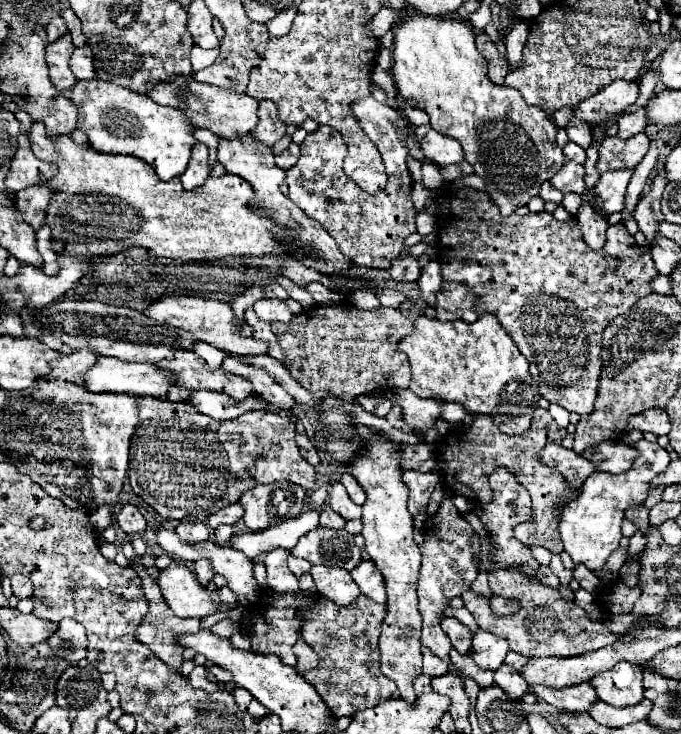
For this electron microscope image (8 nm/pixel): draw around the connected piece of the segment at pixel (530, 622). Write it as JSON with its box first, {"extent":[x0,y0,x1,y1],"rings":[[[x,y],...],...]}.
{"extent":[461,570,619,656],"rings":[[[489,570],[489,586],[493,594],[499,594],[509,600],[519,600],[519,612],[513,616],[497,616],[493,614],[489,600],[479,598],[471,590],[467,590],[461,598],[465,608],[473,614],[479,628],[497,634],[509,642],[509,650],[519,652],[521,656],[579,656],[585,652],[595,652],[603,646],[613,644],[619,634],[609,632],[603,622],[591,622],[587,614],[575,604],[561,600],[559,590],[551,590],[537,582],[537,578],[527,578],[519,572],[511,570]]]}

